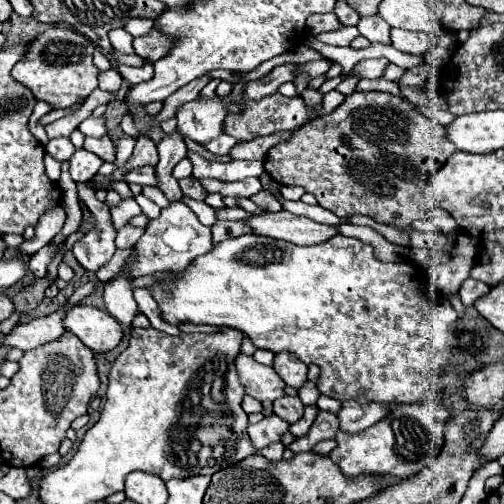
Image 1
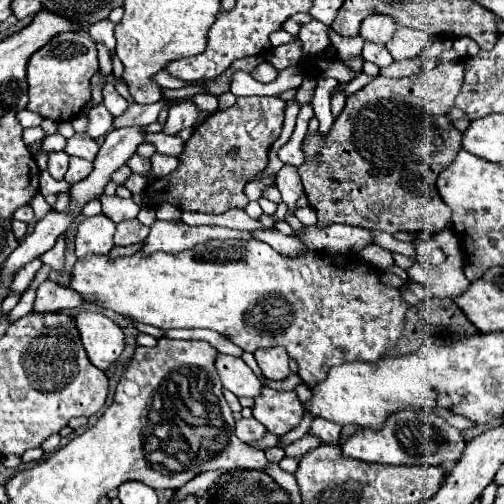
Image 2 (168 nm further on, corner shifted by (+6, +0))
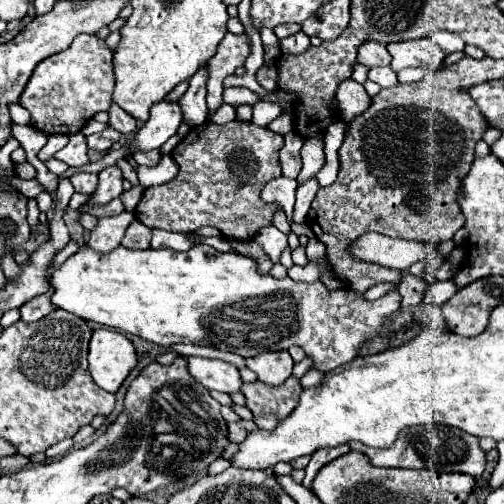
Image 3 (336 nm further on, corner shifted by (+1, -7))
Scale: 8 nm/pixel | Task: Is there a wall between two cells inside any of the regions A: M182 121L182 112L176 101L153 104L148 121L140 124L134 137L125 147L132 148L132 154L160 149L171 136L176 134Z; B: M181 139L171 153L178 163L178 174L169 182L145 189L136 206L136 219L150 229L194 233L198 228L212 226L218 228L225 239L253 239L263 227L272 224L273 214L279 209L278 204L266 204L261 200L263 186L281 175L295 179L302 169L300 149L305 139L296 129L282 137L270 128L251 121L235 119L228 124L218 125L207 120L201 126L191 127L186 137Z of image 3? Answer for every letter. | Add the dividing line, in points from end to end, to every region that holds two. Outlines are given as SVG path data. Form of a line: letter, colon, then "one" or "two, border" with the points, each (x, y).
A: one
B: two, border (284, 137), (283, 143), (278, 150), (278, 163), (282, 174)

